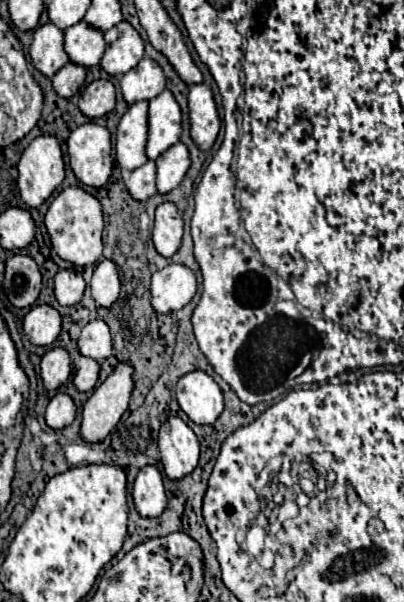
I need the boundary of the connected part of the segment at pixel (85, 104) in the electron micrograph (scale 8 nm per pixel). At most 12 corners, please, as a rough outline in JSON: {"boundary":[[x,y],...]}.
{"boundary":[[97,79],[79,97],[79,109],[89,119],[115,107],[115,87]]}

